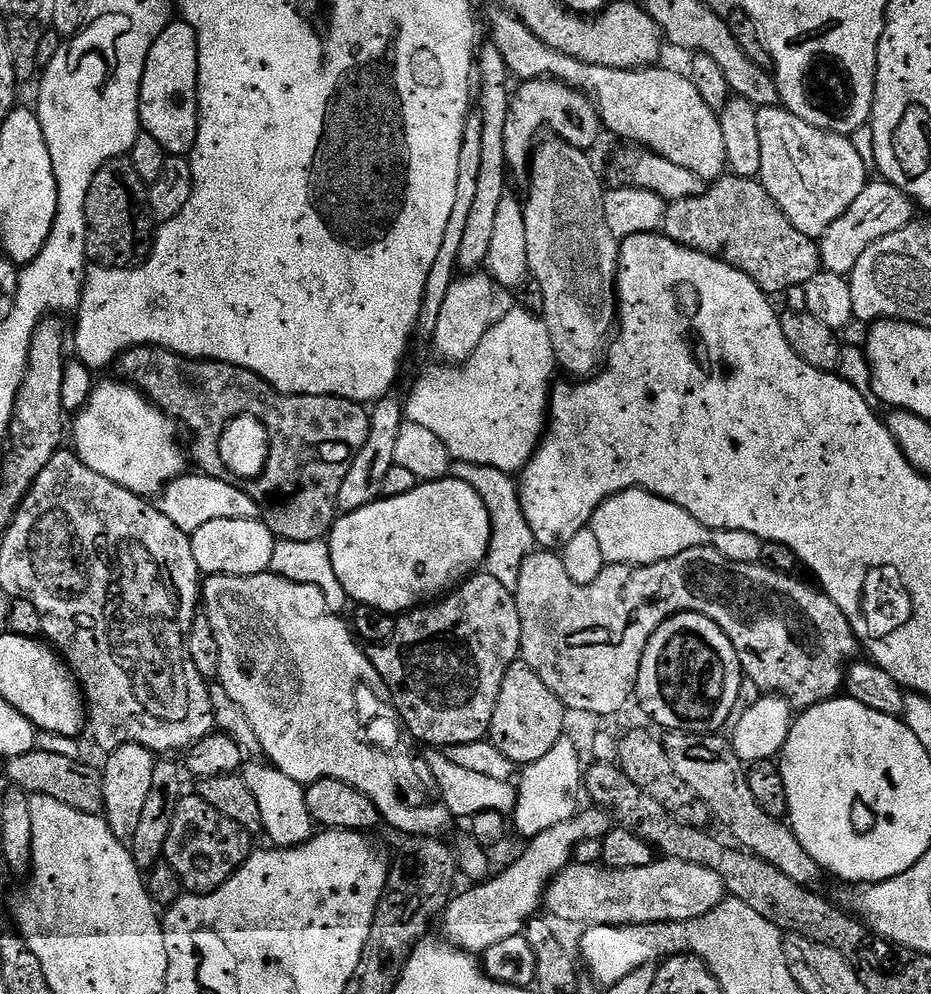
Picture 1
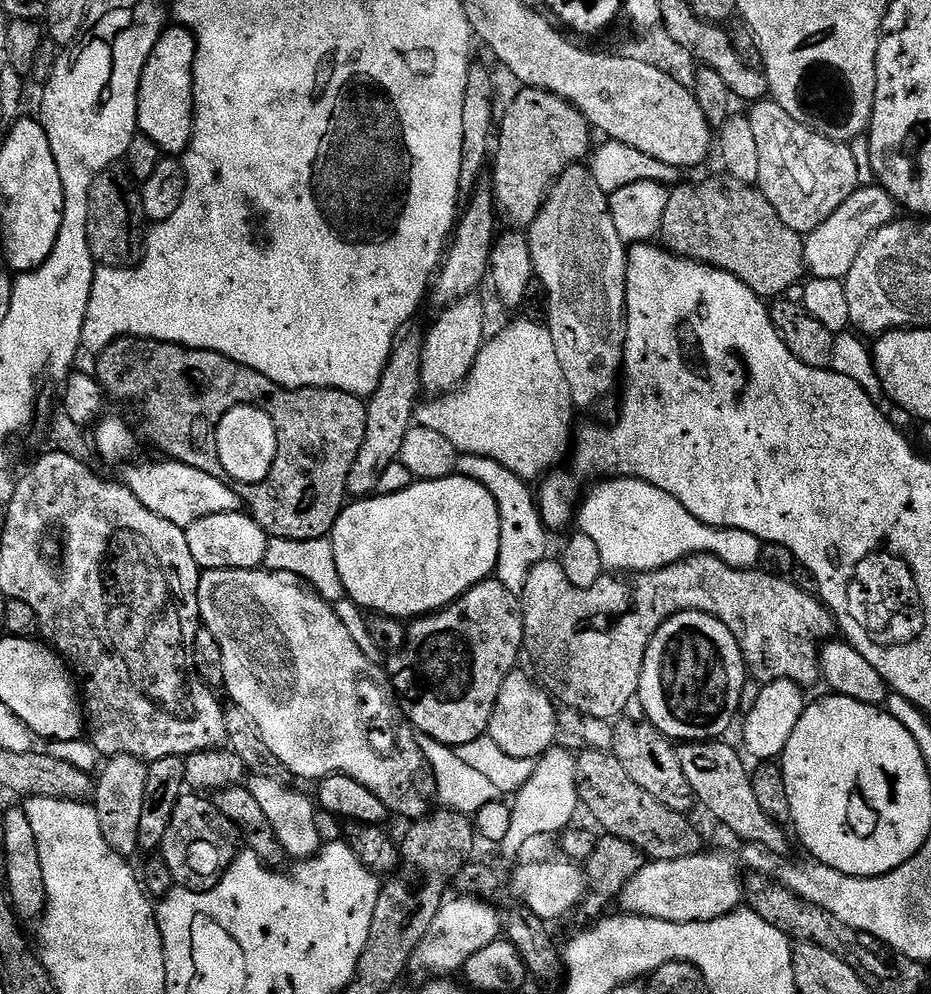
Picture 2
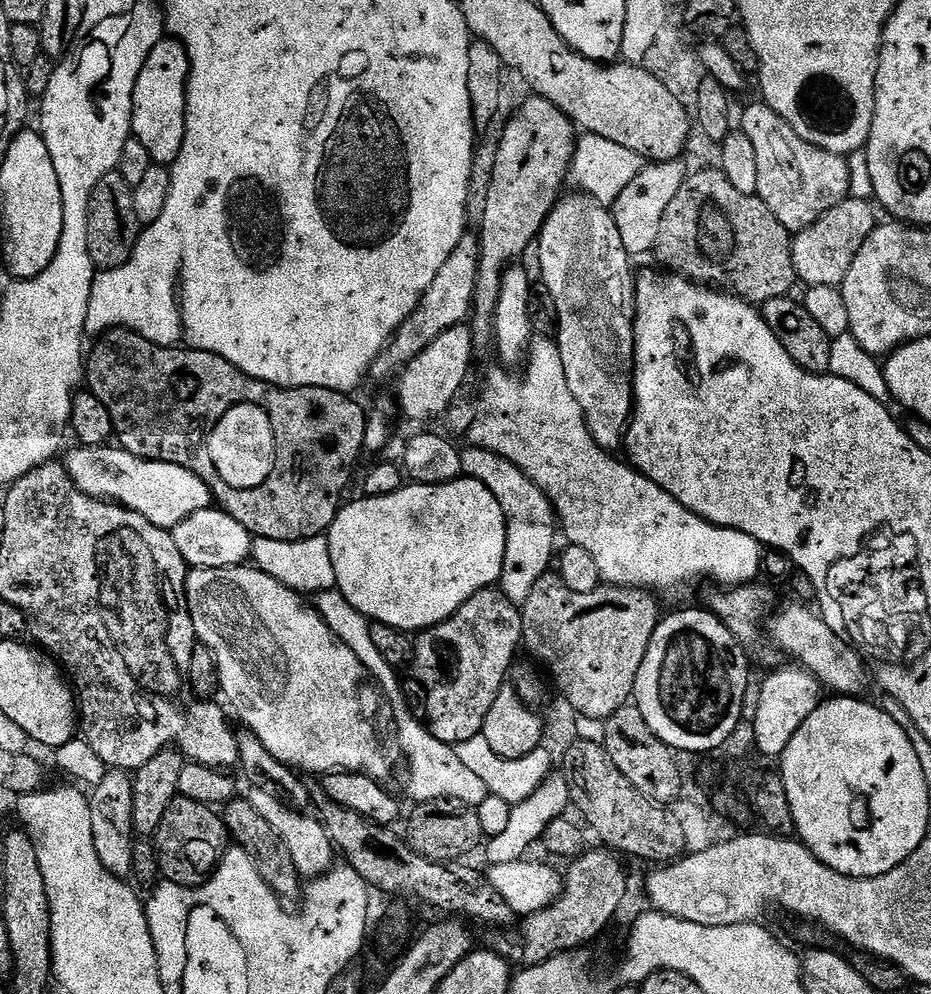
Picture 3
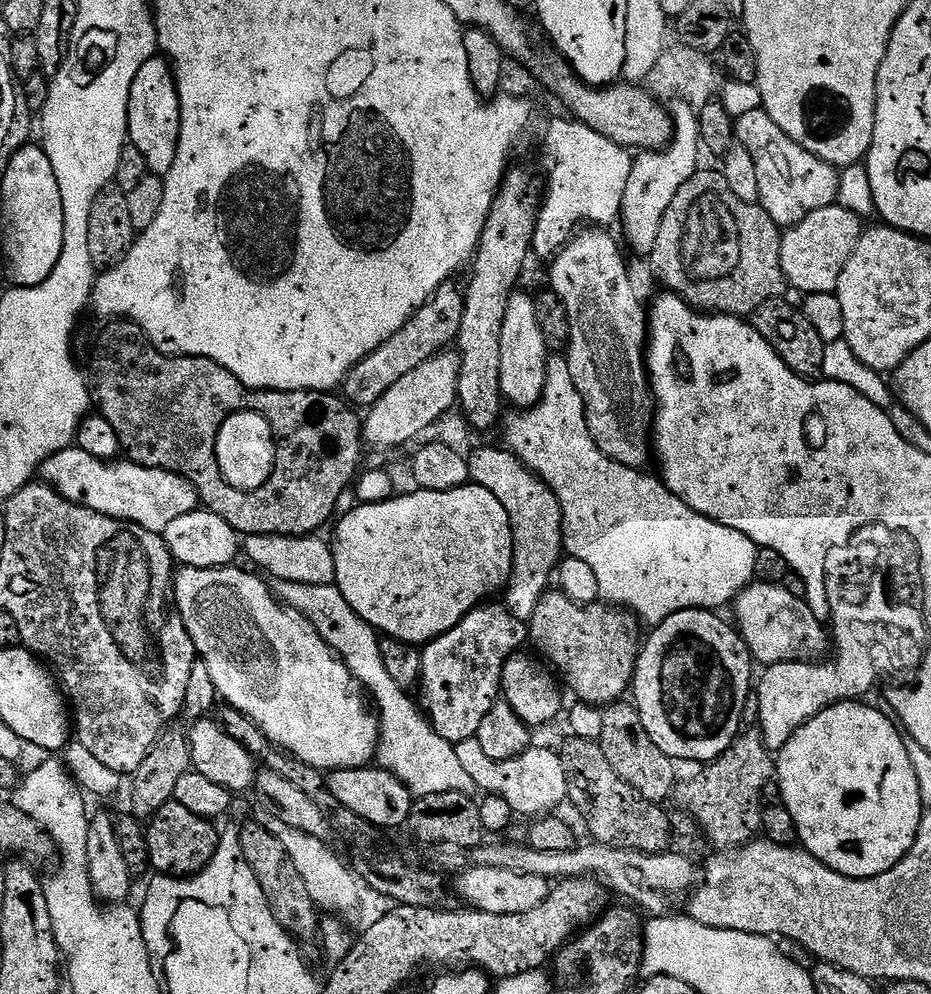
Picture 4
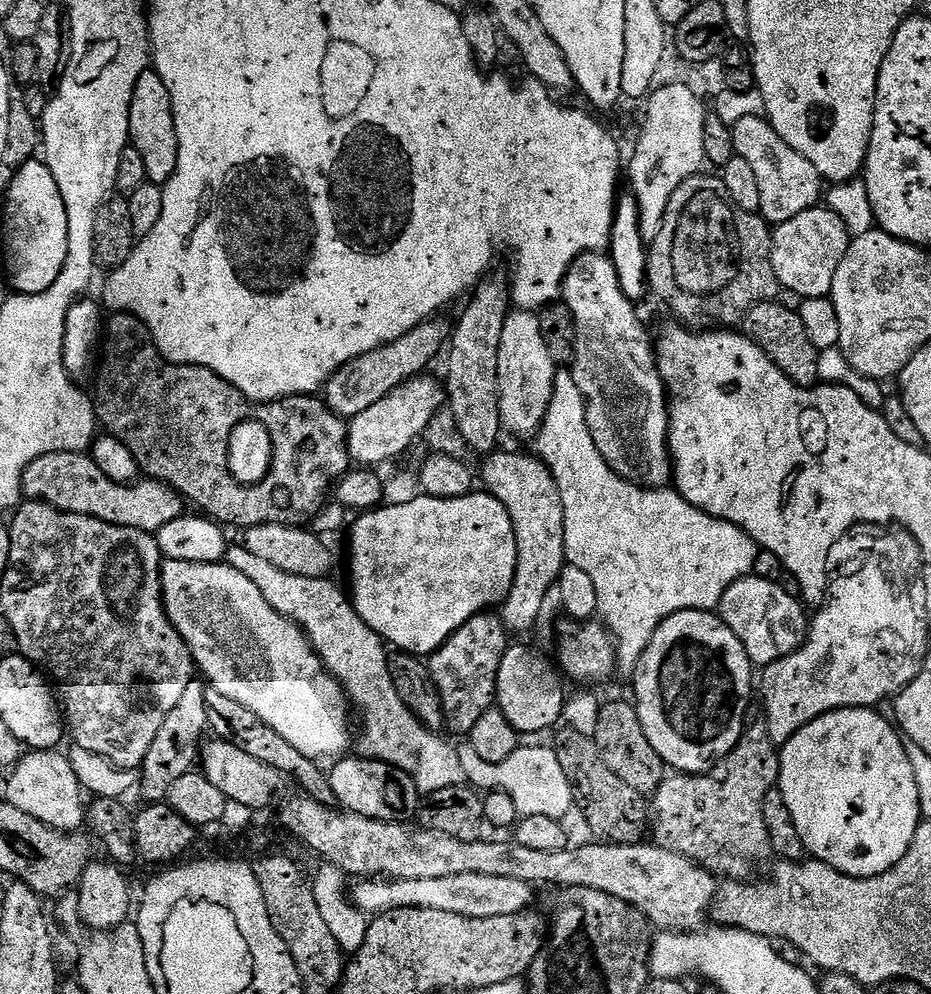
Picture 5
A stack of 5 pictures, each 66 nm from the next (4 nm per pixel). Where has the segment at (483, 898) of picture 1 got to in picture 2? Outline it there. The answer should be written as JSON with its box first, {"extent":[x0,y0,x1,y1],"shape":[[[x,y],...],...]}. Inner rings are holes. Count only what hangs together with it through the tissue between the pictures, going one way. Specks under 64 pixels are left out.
{"extent":[408,896,502,978],"shape":[[[470,896],[445,899],[434,922],[430,922],[430,930],[426,930],[426,938],[418,942],[418,950],[408,963],[408,972],[411,975],[424,976],[423,978],[448,978],[459,973],[464,964],[478,950],[490,946],[490,942],[501,939],[502,920],[500,912],[489,901],[477,900]]]}

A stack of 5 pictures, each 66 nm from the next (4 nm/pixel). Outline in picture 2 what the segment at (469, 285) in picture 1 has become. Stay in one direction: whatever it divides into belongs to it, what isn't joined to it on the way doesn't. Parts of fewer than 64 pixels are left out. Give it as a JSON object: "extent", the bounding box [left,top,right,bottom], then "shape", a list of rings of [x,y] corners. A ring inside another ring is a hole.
{"extent":[420,294,486,397],"shape":[[[473,294],[448,305],[439,313],[436,325],[427,329],[420,367],[420,387],[429,397],[455,392],[470,375],[479,352],[486,343],[484,336],[484,304]]]}

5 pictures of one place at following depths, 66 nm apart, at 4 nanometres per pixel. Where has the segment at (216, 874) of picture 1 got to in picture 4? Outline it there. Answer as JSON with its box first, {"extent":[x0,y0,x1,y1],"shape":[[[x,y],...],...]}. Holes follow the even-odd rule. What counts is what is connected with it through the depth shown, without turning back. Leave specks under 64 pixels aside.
{"extent":[144,800,220,878],"shape":[[[176,800],[166,802],[158,814],[147,821],[144,837],[148,847],[148,863],[157,873],[187,878],[202,871],[214,858],[220,841],[220,832],[213,821],[205,816],[192,814]]]}

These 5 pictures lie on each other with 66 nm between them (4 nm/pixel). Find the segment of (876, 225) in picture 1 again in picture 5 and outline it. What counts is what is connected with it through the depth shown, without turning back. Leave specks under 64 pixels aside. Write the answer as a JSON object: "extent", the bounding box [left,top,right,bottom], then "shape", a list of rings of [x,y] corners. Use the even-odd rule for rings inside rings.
{"extent":[772,206,850,300],"shape":[[[827,206],[802,210],[798,218],[775,225],[772,233],[772,265],[781,288],[794,290],[806,300],[831,297],[832,279],[846,258],[850,235],[846,222]]]}

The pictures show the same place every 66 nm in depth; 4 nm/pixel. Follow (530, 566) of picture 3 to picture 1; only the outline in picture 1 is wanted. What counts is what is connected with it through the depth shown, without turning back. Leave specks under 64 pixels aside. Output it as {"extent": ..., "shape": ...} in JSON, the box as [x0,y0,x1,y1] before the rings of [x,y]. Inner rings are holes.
{"extent":[451,462,537,590],"shape":[[[459,462],[453,463],[451,475],[457,480],[466,482],[466,486],[474,486],[474,490],[478,490],[478,494],[486,502],[492,523],[486,571],[494,578],[498,578],[502,586],[514,590],[518,586],[518,576],[522,574],[522,564],[537,547],[534,530],[530,528],[527,514],[523,510],[517,481],[508,473],[497,468]]]}

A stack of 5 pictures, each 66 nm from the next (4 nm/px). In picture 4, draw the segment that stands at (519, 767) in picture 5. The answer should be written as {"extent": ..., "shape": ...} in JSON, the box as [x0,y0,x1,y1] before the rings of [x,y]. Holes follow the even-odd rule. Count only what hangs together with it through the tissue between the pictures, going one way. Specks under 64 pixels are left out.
{"extent":[455,738,568,818],"shape":[[[476,738],[456,744],[455,754],[474,779],[479,791],[506,798],[513,813],[532,818],[555,811],[556,806],[565,803],[568,795],[565,768],[557,751],[529,747],[521,756],[513,759],[496,760],[489,758]]]}

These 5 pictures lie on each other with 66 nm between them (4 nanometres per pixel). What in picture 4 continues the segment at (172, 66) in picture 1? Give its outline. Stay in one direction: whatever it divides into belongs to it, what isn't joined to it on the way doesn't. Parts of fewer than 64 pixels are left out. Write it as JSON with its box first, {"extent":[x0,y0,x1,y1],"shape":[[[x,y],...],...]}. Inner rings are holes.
{"extent":[128,55,182,178],"shape":[[[154,55],[134,77],[134,86],[130,86],[128,103],[128,138],[142,153],[142,158],[146,158],[146,166],[151,175],[163,178],[170,174],[174,158],[178,158],[181,126],[182,114],[176,89],[176,74],[171,63],[163,55]]]}

